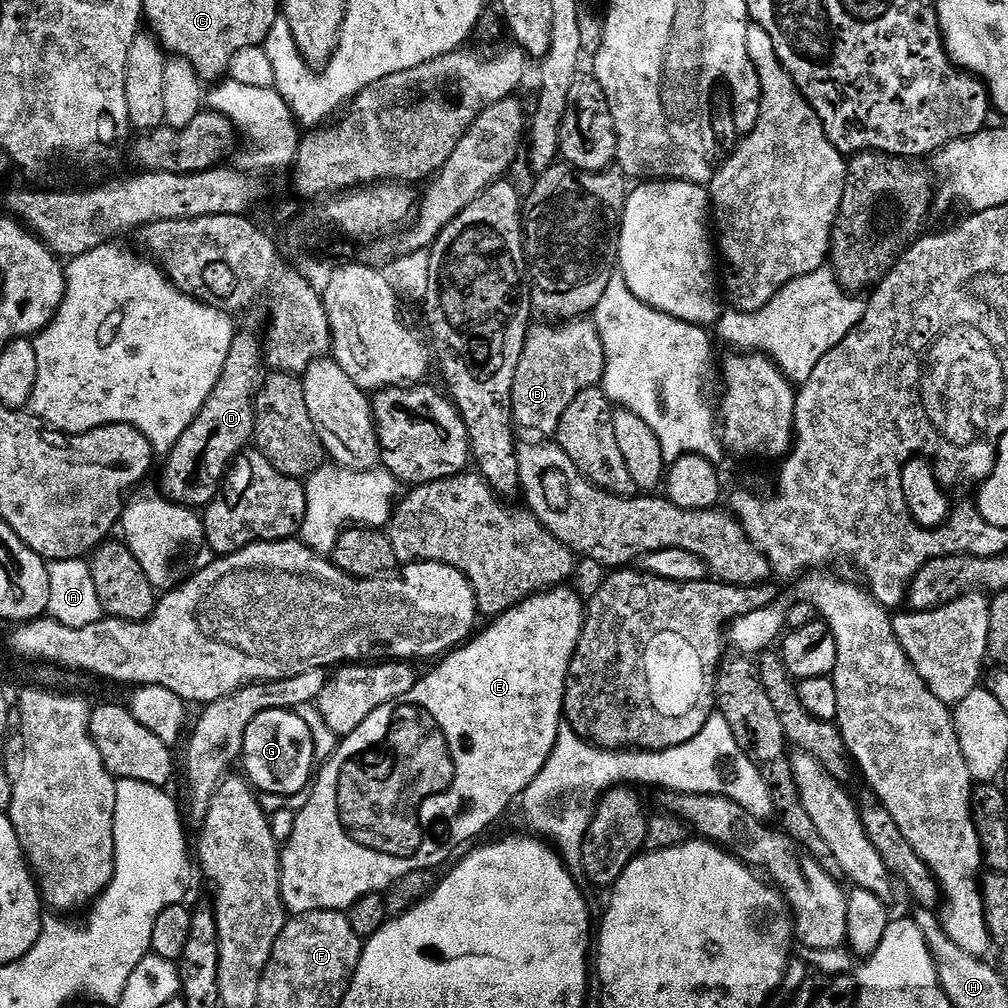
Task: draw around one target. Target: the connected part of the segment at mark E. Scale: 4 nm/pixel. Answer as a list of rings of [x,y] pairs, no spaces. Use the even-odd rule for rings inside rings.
[[[557,586],[547,592],[540,592],[529,600],[523,600],[521,604],[515,604],[509,612],[495,617],[485,632],[477,631],[467,642],[447,653],[429,676],[421,675],[410,694],[402,694],[391,711],[389,706],[378,706],[378,710],[374,710],[374,714],[370,714],[370,718],[366,718],[358,730],[339,741],[336,752],[319,769],[307,793],[309,796],[304,809],[296,812],[293,836],[283,845],[280,854],[280,885],[284,907],[289,913],[301,916],[317,910],[347,910],[354,902],[358,902],[358,898],[368,896],[371,892],[383,893],[394,882],[398,882],[398,878],[406,878],[406,874],[414,870],[439,869],[439,864],[446,863],[467,840],[482,835],[512,803],[515,805],[521,799],[554,750],[564,720],[564,691],[568,671],[578,646],[578,638],[584,629],[586,615],[585,601],[580,601],[579,594],[568,587],[572,586]]]

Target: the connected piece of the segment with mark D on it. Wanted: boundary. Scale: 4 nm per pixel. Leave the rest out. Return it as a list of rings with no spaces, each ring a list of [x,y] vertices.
[[[242,328],[237,331],[232,339],[230,354],[226,358],[226,366],[222,366],[222,374],[210,390],[210,398],[202,406],[202,410],[190,422],[187,430],[179,436],[176,443],[171,447],[168,461],[160,472],[159,491],[165,497],[176,504],[183,504],[187,508],[195,510],[207,509],[208,505],[220,495],[224,486],[229,468],[236,463],[237,456],[245,451],[253,443],[255,432],[255,402],[266,383],[266,357],[261,333],[256,333],[252,328]]]

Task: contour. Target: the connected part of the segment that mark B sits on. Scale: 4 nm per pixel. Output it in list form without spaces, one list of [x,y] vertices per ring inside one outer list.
[[[573,318],[558,324],[558,328],[533,327],[524,343],[522,358],[518,362],[518,370],[514,374],[512,387],[512,419],[517,429],[525,428],[528,432],[537,432],[537,437],[555,437],[558,426],[562,422],[562,414],[566,414],[570,402],[582,394],[582,390],[595,388],[604,379],[604,347],[596,325],[588,318]]]

